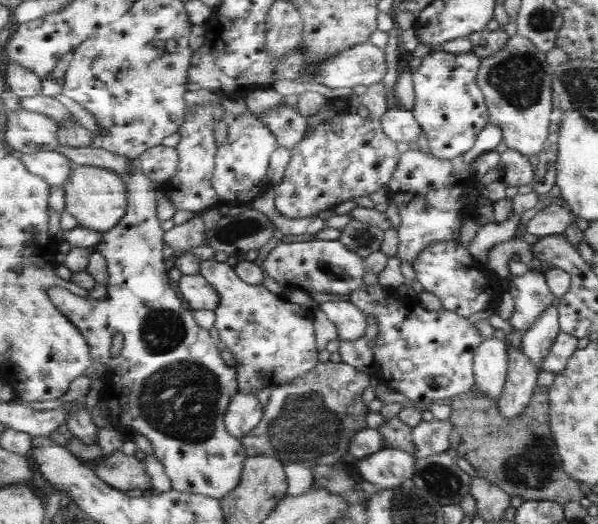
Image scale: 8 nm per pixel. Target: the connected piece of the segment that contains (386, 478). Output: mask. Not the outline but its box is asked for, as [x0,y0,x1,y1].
[358,448,417,489]

